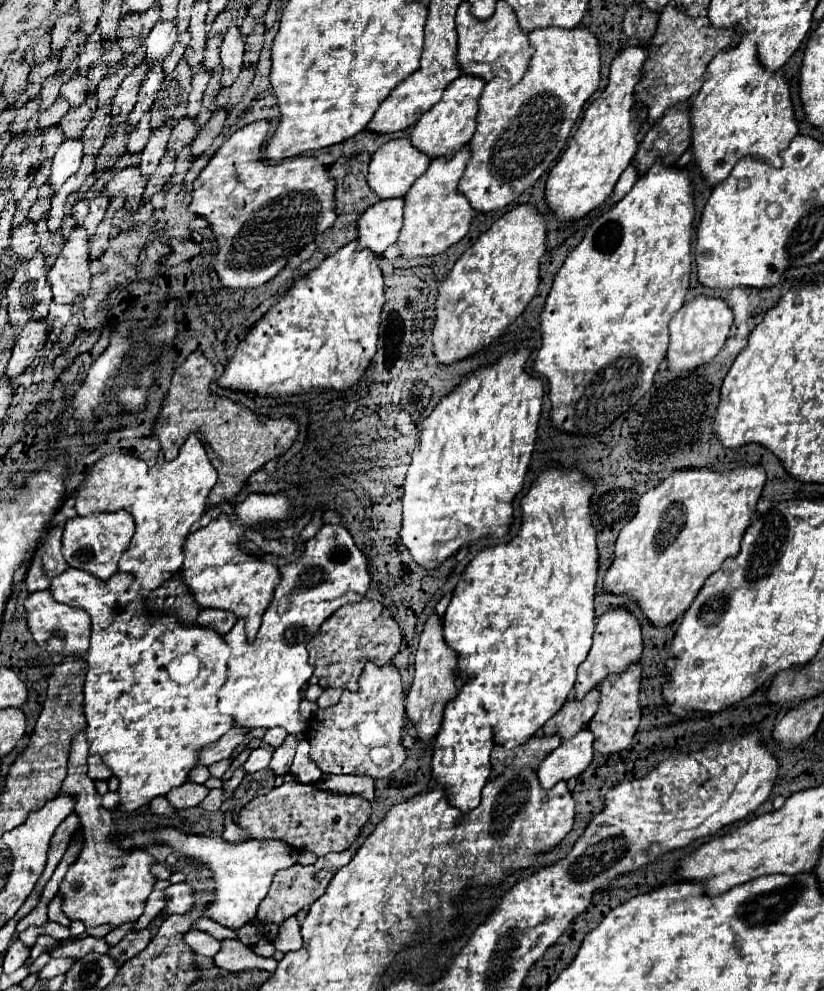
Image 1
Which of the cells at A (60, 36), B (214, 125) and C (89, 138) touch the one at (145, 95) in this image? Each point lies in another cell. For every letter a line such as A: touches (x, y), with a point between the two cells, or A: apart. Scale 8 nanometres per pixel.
A: apart
B: apart
C: apart

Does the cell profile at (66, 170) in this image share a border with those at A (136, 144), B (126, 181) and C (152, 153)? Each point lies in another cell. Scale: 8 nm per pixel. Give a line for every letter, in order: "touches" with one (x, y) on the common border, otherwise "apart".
A: apart
B: apart
C: apart

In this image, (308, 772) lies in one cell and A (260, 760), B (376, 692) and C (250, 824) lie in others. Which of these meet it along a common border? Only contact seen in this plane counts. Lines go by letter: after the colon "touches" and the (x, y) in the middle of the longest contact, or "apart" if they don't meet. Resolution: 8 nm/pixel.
A: apart
B: touches (312, 757)
C: touches (304, 782)

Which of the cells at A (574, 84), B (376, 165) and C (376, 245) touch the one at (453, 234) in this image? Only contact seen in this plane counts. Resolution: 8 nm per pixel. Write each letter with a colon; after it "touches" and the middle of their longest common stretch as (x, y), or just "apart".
A: touches (460, 180)
B: touches (418, 178)
C: touches (402, 220)

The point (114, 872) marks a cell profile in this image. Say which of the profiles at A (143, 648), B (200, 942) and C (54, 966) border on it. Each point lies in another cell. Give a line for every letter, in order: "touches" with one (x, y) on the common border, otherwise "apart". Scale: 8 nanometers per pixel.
A: touches (87, 742)
B: apart
C: apart

